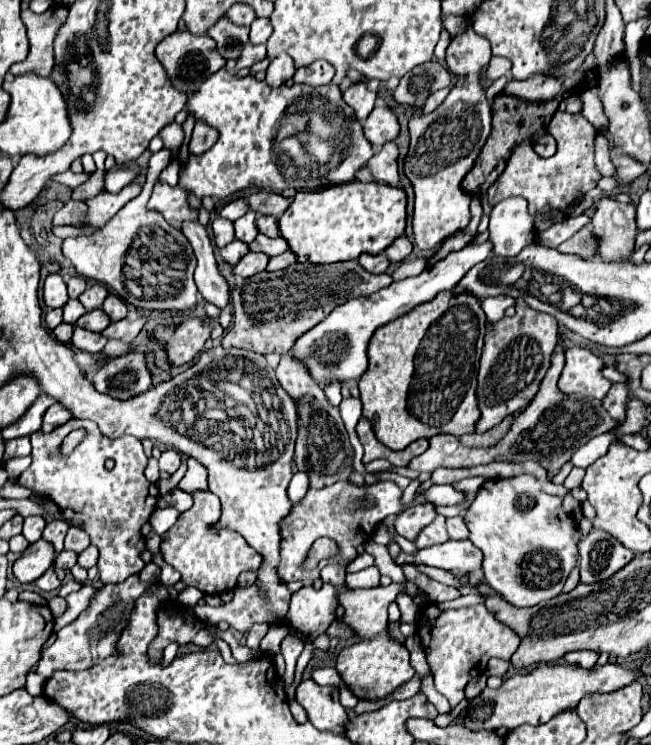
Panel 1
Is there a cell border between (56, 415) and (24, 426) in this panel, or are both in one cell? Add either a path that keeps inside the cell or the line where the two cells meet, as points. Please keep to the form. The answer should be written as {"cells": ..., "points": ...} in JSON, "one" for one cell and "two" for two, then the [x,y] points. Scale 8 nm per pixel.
{"cells":"two","points":[[40,431],[42,426],[42,415],[45,413],[45,410],[47,410],[47,408],[49,408],[49,406],[52,406],[55,402]]}

